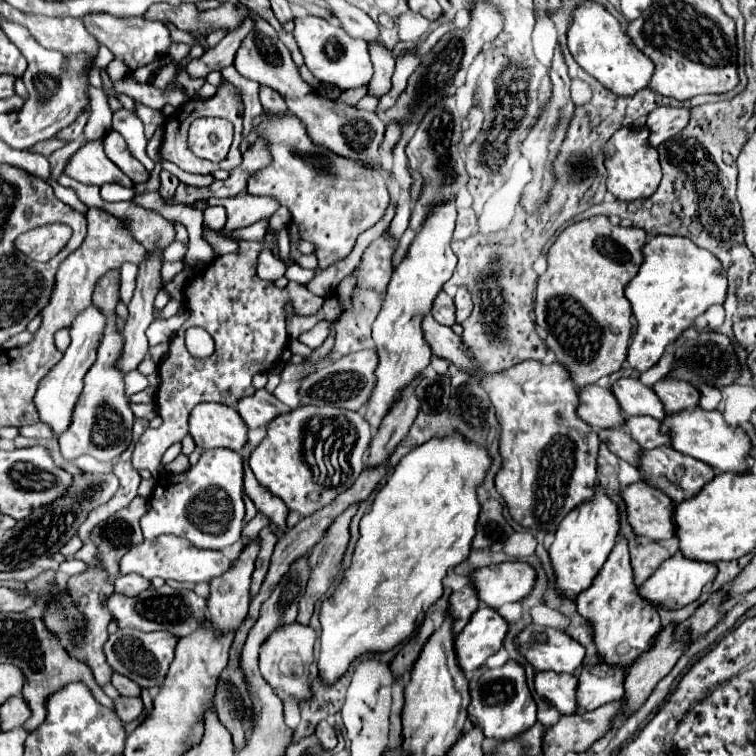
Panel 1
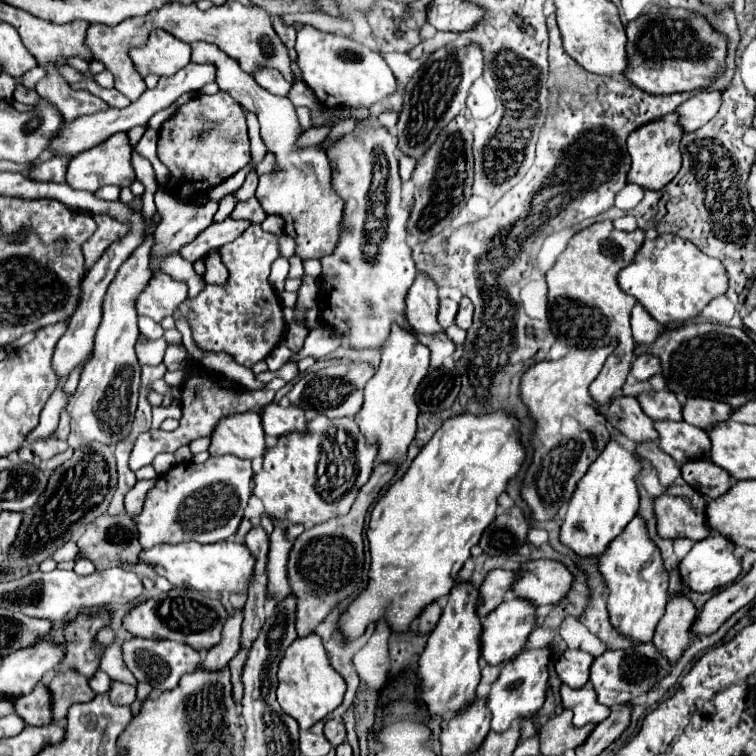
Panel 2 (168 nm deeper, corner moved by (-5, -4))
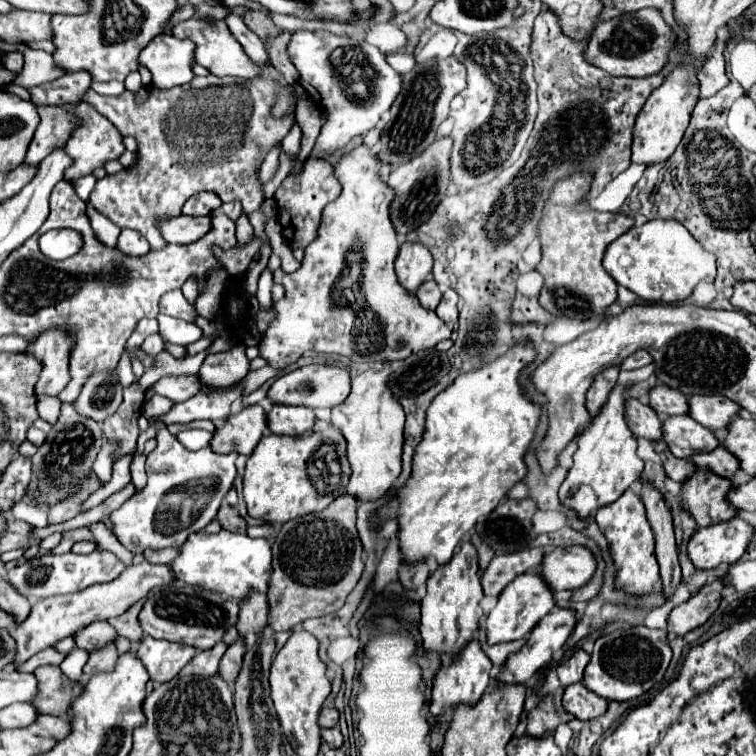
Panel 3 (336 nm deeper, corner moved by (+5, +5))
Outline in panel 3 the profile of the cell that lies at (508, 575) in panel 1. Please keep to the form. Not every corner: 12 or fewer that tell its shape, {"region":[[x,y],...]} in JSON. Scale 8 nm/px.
{"region":[[556,547],[546,553],[542,579],[556,603],[572,601],[572,590],[596,571],[588,547]]}

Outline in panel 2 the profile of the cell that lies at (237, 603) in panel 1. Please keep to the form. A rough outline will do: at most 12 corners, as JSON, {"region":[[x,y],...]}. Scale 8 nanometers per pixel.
{"region":[[228,608],[222,640],[202,666],[224,668],[240,650],[242,610]]}

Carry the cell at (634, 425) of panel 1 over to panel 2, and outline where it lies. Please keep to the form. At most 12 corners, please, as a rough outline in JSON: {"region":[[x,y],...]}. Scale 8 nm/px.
{"region":[[684,420],[654,422],[678,464],[708,452],[708,434]]}

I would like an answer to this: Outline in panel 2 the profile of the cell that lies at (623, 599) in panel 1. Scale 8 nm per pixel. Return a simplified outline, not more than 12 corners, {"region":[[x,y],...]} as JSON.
{"region":[[640,516],[598,568],[612,626],[650,642],[668,572]]}

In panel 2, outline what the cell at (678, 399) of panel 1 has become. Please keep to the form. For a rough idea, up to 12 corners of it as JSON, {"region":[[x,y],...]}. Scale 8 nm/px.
{"region":[[688,398],[684,420],[708,430],[730,416],[732,408],[718,400]]}

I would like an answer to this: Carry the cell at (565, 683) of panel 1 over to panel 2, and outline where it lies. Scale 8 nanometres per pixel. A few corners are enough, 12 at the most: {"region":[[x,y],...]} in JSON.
{"region":[[560,686],[574,726],[602,722],[610,708],[598,704],[590,686]]}

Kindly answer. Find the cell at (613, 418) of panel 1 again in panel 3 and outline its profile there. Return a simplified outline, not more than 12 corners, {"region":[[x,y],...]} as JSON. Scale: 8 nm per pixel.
{"region":[[626,401],[626,421],[636,437],[662,439],[662,421],[650,405]]}

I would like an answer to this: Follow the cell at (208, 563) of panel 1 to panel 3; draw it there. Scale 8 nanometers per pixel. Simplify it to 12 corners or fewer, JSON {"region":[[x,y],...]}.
{"region":[[198,531],[172,563],[184,583],[268,591],[268,539]]}

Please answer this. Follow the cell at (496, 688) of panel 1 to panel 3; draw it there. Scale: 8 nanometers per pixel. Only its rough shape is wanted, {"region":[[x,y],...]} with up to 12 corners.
{"region":[[554,609],[500,669],[526,683],[572,635],[574,609]]}

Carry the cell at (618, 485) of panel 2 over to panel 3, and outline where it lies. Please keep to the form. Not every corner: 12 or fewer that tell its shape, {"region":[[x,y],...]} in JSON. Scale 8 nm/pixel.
{"region":[[616,385],[580,437],[560,499],[582,519],[640,479]]}

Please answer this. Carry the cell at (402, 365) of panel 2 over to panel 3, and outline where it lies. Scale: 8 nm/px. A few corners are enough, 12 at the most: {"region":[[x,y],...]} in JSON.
{"region":[[382,371],[356,375],[330,423],[348,441],[346,493],[384,497],[400,475],[404,409]]}

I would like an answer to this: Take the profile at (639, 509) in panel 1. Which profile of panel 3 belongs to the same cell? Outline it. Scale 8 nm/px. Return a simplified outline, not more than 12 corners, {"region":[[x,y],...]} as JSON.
{"region":[[708,469],[684,483],[682,503],[698,527],[728,521],[734,489]]}

